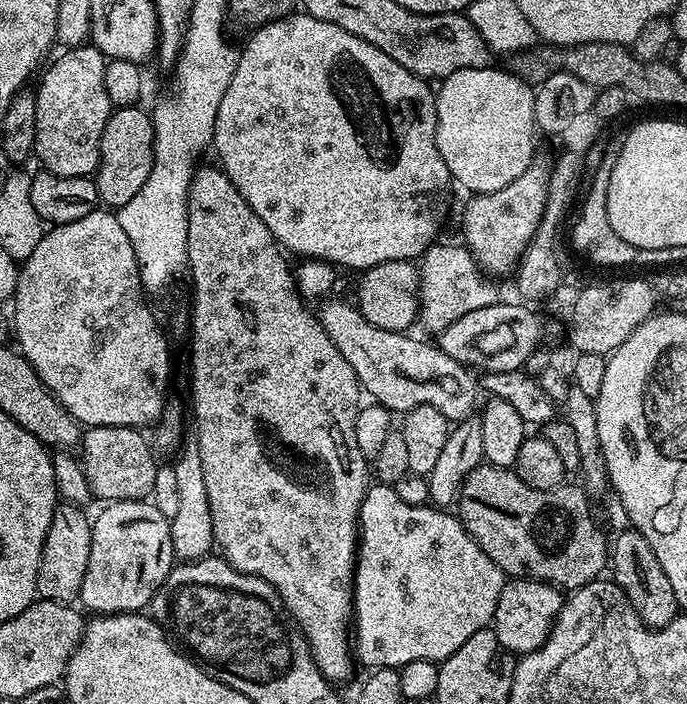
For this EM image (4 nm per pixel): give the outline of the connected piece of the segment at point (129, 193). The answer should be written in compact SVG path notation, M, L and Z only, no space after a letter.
M140 106L115 109L102 134L100 165L95 170L94 179L101 205L112 210L126 206L126 202L142 190L150 166L154 166L154 126L151 115L142 109Z

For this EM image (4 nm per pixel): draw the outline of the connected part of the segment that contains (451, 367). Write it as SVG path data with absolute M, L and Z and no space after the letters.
M336 299L319 305L319 322L326 334L330 334L330 342L338 346L342 358L350 362L350 370L354 370L361 389L367 395L369 392L377 405L392 414L407 414L411 408L423 404L434 406L449 422L466 420L473 415L476 380L465 365L454 362L435 343L427 344L424 340L415 340L412 334L382 330L366 322L355 303Z

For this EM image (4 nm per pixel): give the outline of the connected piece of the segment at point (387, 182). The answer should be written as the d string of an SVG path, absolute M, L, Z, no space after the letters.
M300 10L290 16L284 16L281 20L275 20L269 24L259 25L255 29L256 32L244 44L244 49L239 49L236 58L236 69L234 70L234 78L230 78L230 86L226 90L226 94L222 98L222 106L218 106L218 118L214 122L214 134L212 135L212 144L216 152L220 155L218 161L219 167L230 178L230 182L234 182L234 186L238 190L238 194L242 194L242 198L246 198L246 202L254 210L254 214L258 214L258 218L262 218L262 222L266 222L266 230L270 230L270 234L280 245L285 253L300 256L299 258L307 258L310 260L324 260L326 263L335 266L337 269L356 268L355 270L363 270L370 266L378 266L382 262L394 262L395 260L415 261L423 256L427 248L437 243L440 227L444 224L444 219L448 216L448 187L453 187L454 181L451 174L447 170L446 163L439 154L438 142L435 141L436 130L436 97L437 93L431 88L429 81L422 76L415 76L410 70L406 70L406 66L398 66L398 62L394 62L394 58L390 58L390 54L382 54L382 50L378 50L378 46L370 46L370 42L366 42L362 38L358 38L354 34L350 34L350 30L342 30L342 26L338 26L334 22L322 22L318 18L309 16L307 12Z

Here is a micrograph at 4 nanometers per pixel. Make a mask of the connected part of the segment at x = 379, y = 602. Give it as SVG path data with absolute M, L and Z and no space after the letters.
M376 482L366 490L360 507L358 551L352 590L354 656L359 663L361 660L365 664L365 669L395 668L399 670L402 666L406 666L406 662L418 662L419 660L439 662L445 660L450 658L450 654L454 654L454 650L458 650L458 646L462 646L462 642L466 642L466 638L478 634L478 630L489 627L495 621L498 598L502 594L506 583L504 572L492 561L490 554L486 554L486 550L482 550L482 546L478 546L478 542L474 542L472 535L461 524L459 515L452 513L451 516L450 513L451 511L441 510L435 506L425 506L423 504L410 506L410 502L402 502L402 498L398 498L395 487L391 484Z

